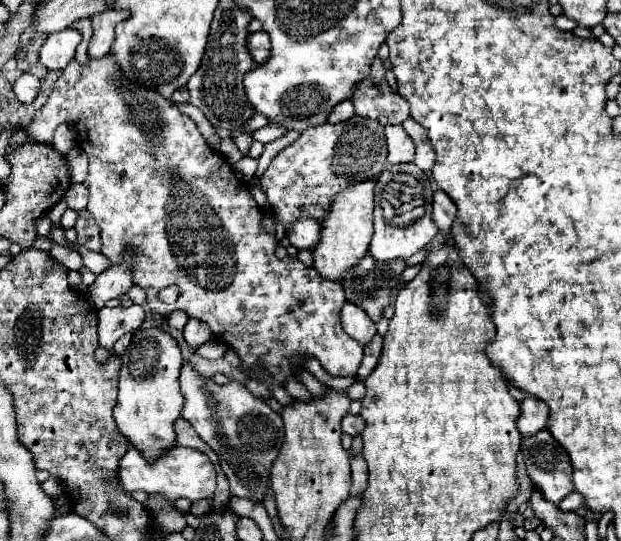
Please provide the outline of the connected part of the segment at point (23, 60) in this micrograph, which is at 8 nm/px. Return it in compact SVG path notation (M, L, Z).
M36 39L34 43L30 43L30 45L26 45L22 51L18 51L16 55L16 63L18 63L18 69L20 71L26 71L26 73L32 73L32 75L36 75L40 81L48 75L48 69L38 61L38 57L40 57L40 47L42 47L42 43L44 43L44 39Z

